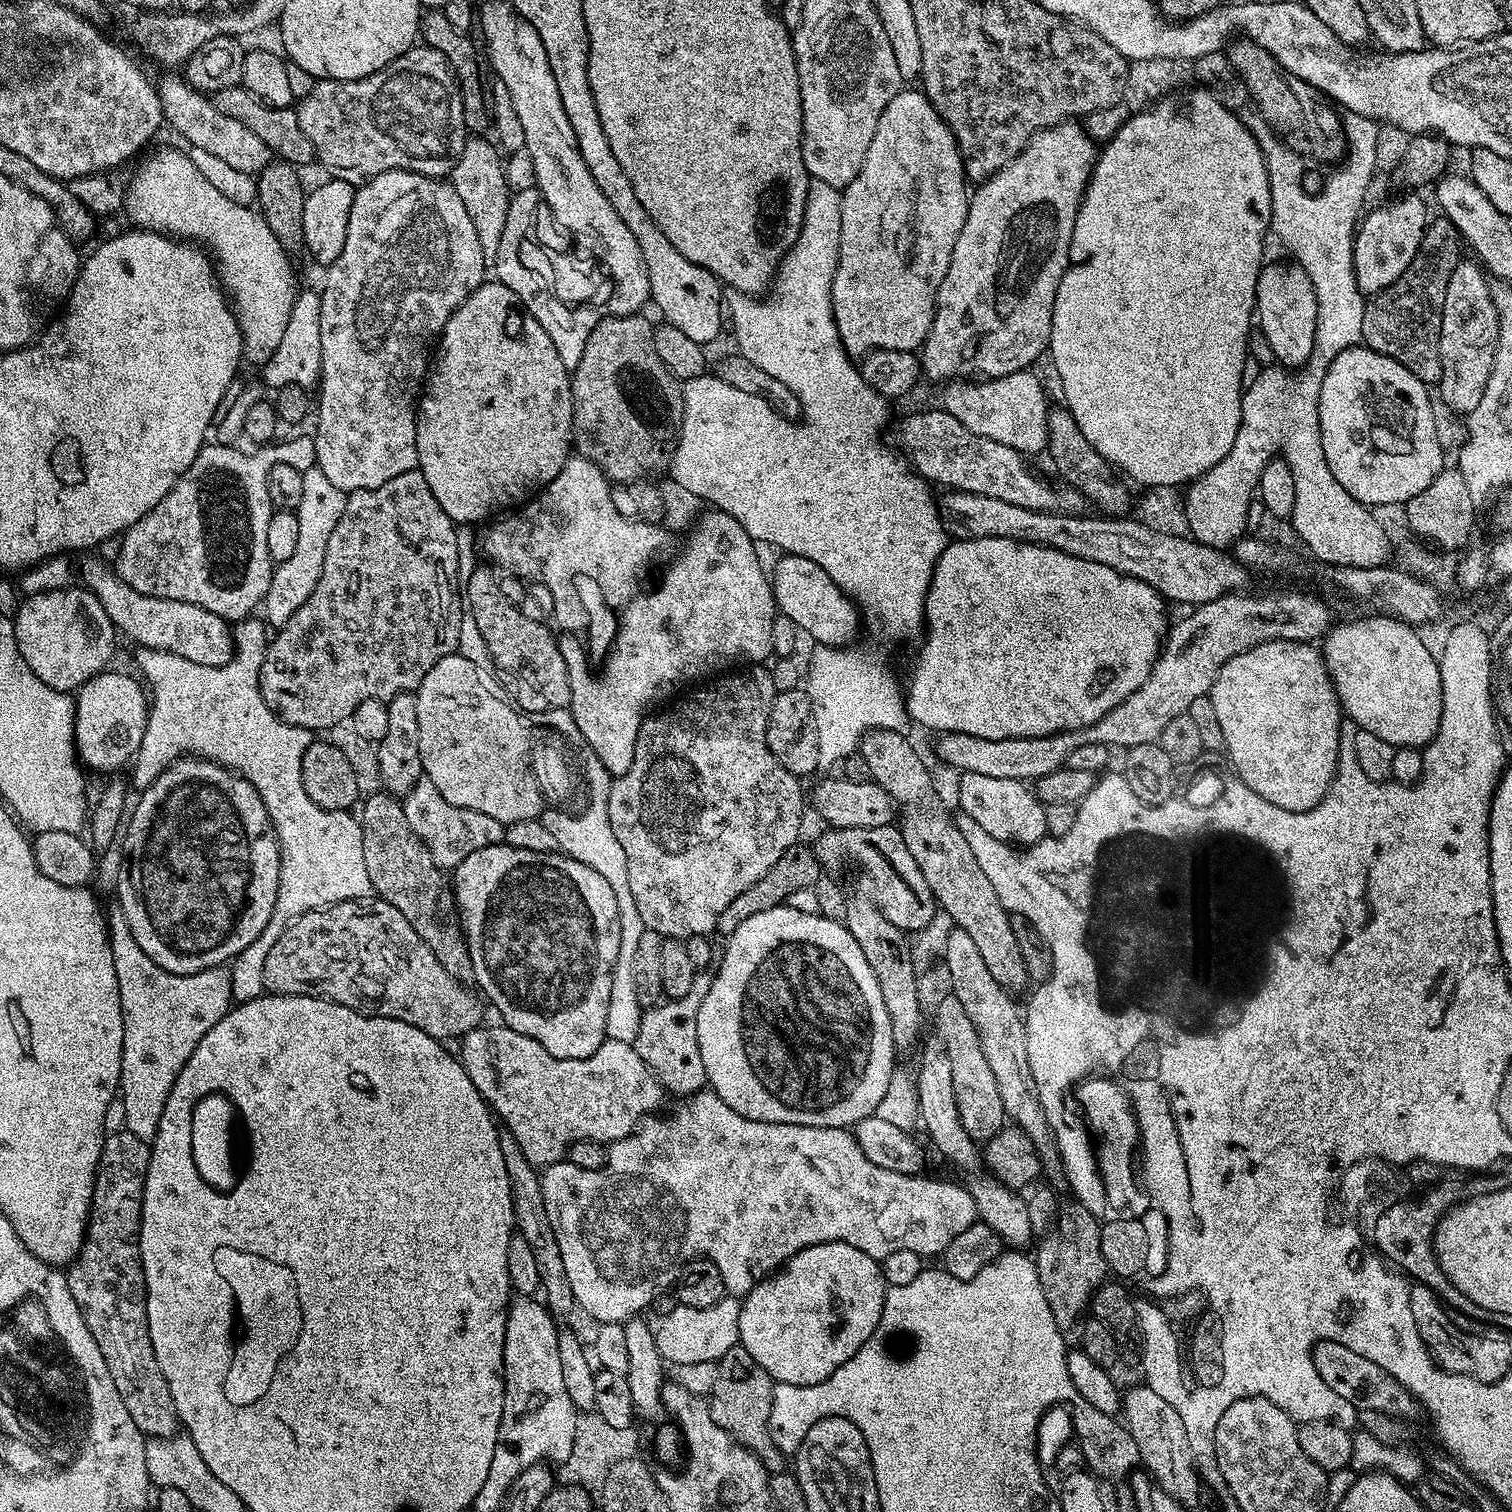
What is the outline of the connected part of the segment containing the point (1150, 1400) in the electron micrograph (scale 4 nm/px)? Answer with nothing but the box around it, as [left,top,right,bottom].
[1122,1386,1202,1510]

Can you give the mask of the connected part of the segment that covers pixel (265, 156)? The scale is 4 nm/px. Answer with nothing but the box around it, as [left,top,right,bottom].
[158,74,274,174]

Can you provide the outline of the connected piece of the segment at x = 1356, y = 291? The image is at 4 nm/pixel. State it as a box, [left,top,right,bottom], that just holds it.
[1196,112,1394,568]

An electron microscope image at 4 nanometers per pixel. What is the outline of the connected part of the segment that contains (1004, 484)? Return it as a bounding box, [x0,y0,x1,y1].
[900,406,1086,514]

